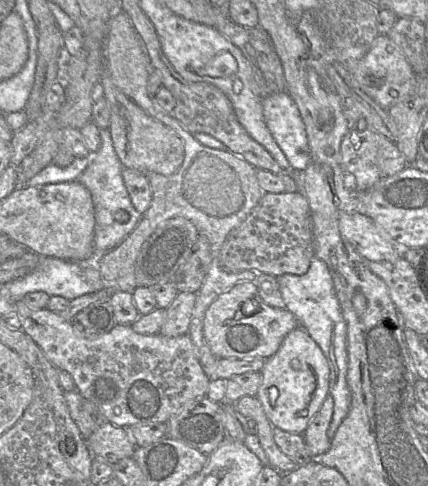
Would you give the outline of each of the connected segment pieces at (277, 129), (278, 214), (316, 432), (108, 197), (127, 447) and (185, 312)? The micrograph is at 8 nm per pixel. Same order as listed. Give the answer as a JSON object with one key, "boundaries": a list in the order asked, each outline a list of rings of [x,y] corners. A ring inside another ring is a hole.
{"boundaries":[[[[283,91],[265,97],[262,109],[266,126],[287,158],[290,170],[303,174],[310,154],[305,126],[297,105]]],[[[302,191],[263,194],[246,219],[226,236],[220,250],[220,267],[231,273],[255,270],[278,277],[303,275],[314,257],[312,221]]],[[[328,394],[321,408],[314,416],[303,436],[311,458],[319,458],[331,445],[327,432],[334,412],[334,399]]],[[[99,129],[101,145],[99,150],[91,155],[90,163],[86,170],[78,178],[90,192],[94,205],[94,247],[95,253],[106,253],[117,247],[138,225],[142,215],[134,208],[128,191],[125,187],[122,169],[123,166],[114,150],[110,130]],[[124,210],[129,214],[126,223],[118,223],[114,219],[114,213]]],[[[108,421],[85,439],[85,442],[92,460],[97,457],[108,464],[131,457],[137,447],[127,428],[118,427]]],[[[179,292],[166,308],[166,319],[159,334],[177,337],[187,334],[192,319],[197,293]]]]}

